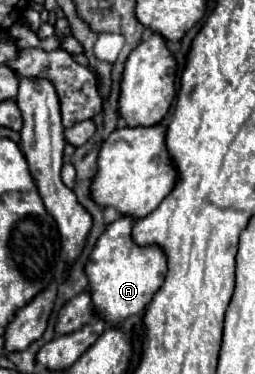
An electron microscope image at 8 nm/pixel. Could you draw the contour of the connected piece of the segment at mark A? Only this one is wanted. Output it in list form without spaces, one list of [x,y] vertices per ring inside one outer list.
[[[128,214],[108,224],[86,264],[86,276],[92,286],[90,292],[94,308],[106,322],[112,324],[122,324],[126,318],[140,314],[166,278],[164,250],[158,244],[138,246],[132,238],[132,226],[134,218]]]

